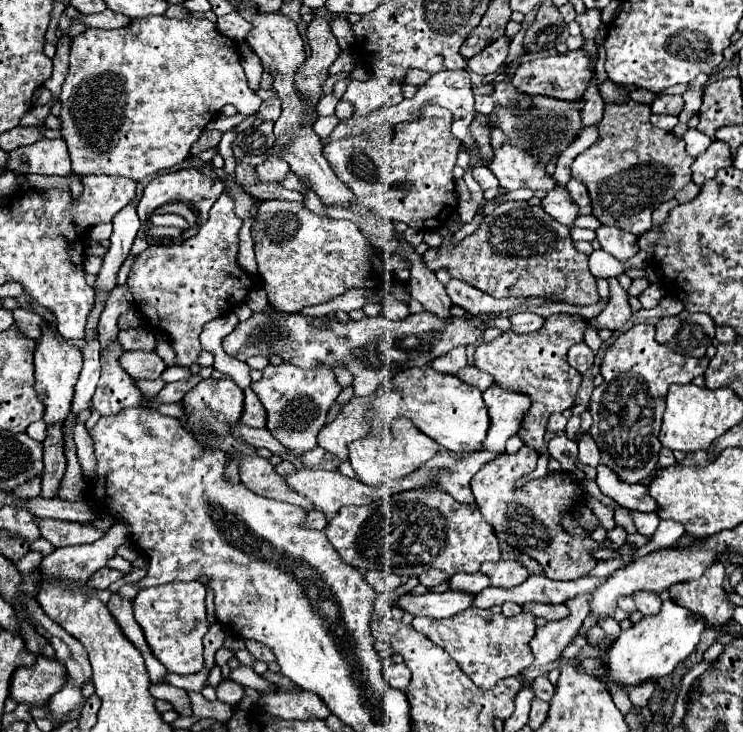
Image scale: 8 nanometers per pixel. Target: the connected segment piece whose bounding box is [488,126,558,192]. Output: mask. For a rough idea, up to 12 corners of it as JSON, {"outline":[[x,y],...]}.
{"outline":[[494,126],[488,170],[506,190],[554,190],[538,158]]}

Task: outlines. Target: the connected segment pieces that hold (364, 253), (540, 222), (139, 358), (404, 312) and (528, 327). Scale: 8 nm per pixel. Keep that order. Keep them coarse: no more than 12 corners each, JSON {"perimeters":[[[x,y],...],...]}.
{"perimeters":[[[264,200],[252,224],[270,306],[364,288],[376,250],[350,220]],[[528,202],[498,204],[432,272],[494,298],[596,304],[570,228]],[[124,352],[134,380],[156,380],[166,364],[156,352]],[[386,296],[382,300],[384,316],[402,320],[408,316],[408,304]],[[532,312],[514,314],[510,318],[512,330],[536,332],[544,318]]]}

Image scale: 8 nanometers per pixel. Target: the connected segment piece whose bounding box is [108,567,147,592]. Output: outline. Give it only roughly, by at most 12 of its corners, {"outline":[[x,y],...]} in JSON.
{"outline":[[134,567],[130,574],[110,584],[108,590],[116,592],[126,583],[136,583],[144,578],[147,569]]}

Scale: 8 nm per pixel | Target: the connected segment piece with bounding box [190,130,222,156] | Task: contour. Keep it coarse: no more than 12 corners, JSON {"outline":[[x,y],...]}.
{"outline":[[204,132],[194,142],[190,154],[198,156],[204,150],[218,146],[222,132]]}

